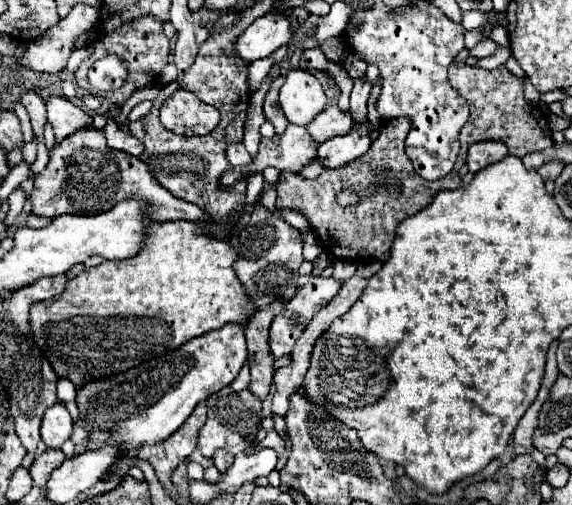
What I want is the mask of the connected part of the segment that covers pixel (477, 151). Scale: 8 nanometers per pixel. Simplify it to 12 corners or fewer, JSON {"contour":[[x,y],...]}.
{"contour":[[479,141],[467,151],[471,173],[501,161],[507,147],[499,141]]}

